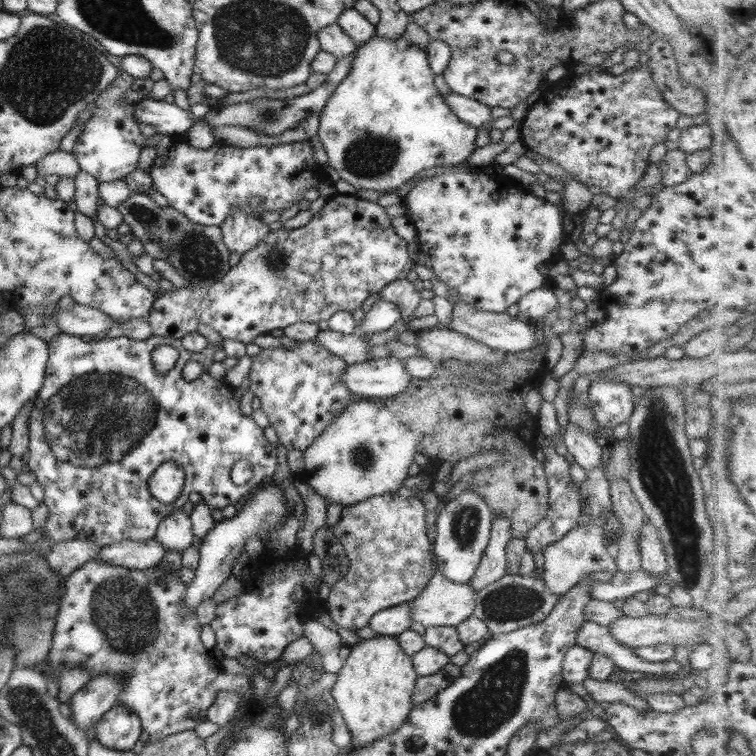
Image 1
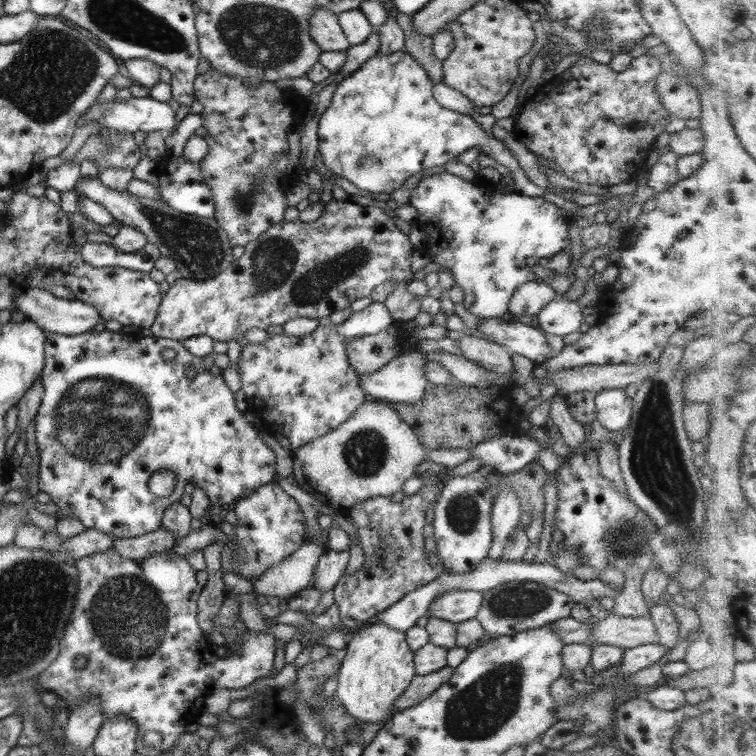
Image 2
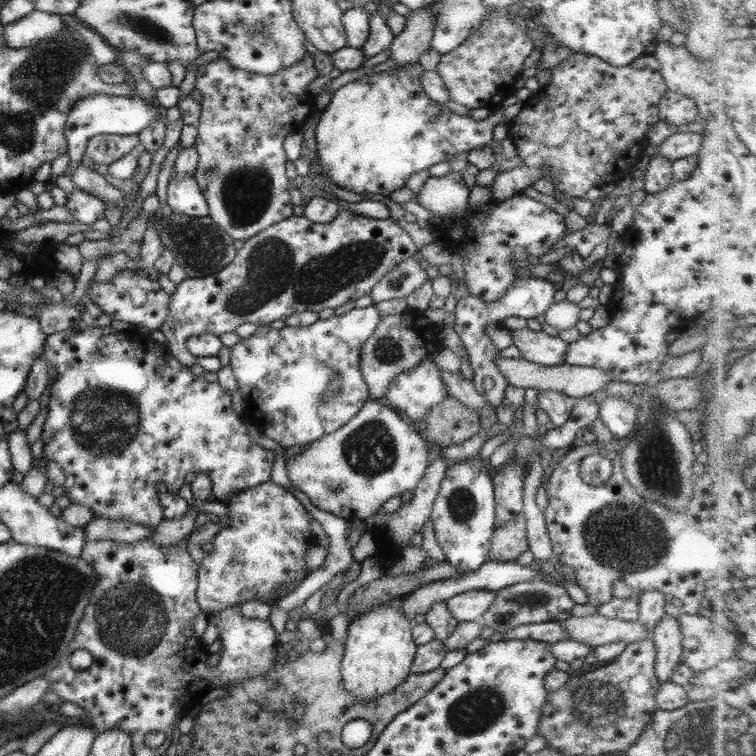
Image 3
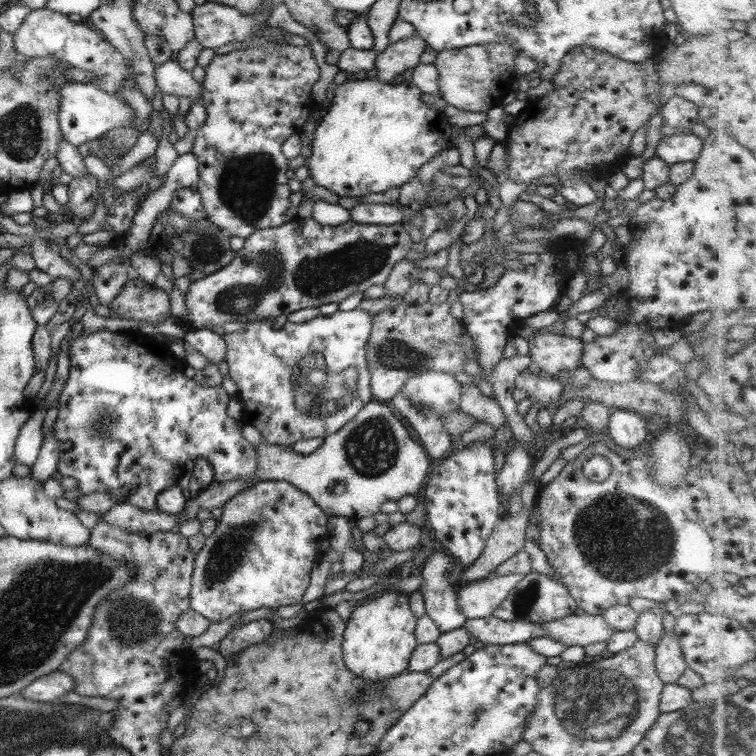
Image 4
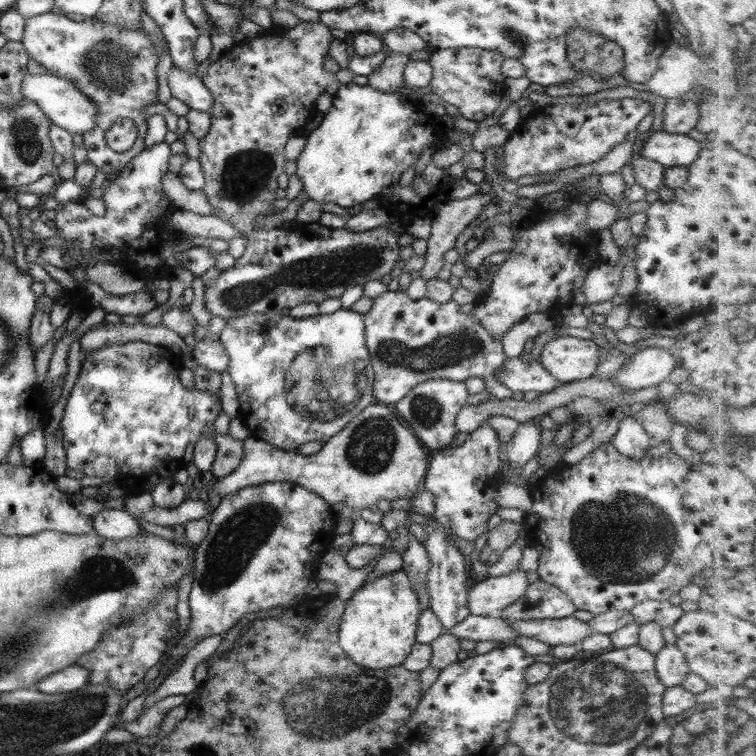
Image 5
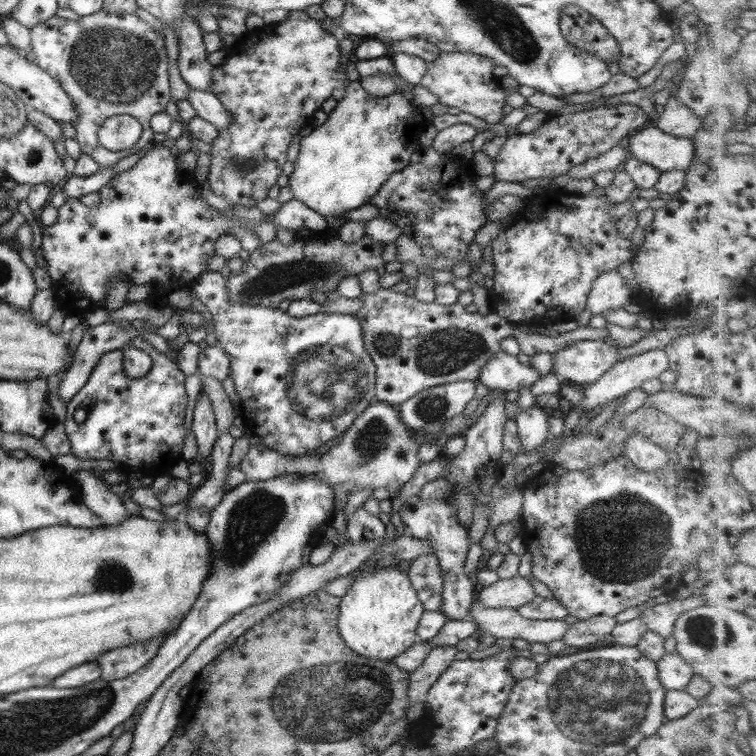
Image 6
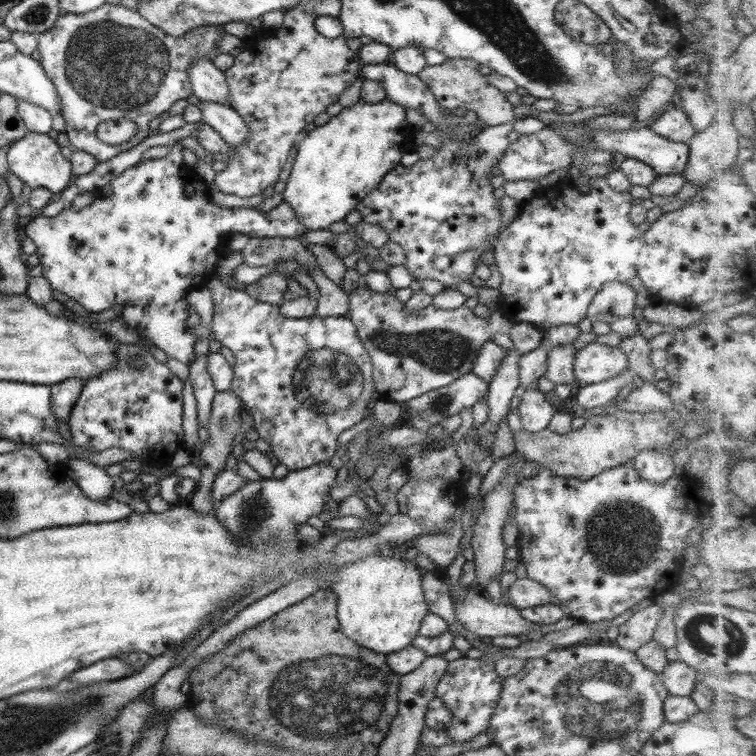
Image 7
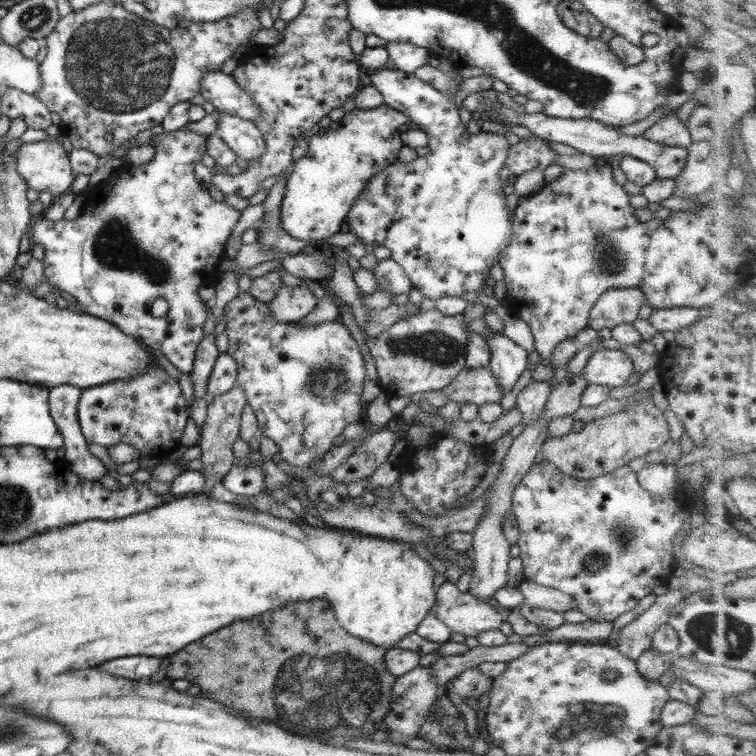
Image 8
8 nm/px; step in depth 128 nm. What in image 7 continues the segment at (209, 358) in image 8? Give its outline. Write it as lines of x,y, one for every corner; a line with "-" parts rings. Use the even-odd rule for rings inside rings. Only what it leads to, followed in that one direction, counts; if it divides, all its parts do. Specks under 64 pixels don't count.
207,354
195,357
188,364
188,380
196,400
196,418
201,427
206,427
207,419
211,415
211,403
215,396
215,388
207,372

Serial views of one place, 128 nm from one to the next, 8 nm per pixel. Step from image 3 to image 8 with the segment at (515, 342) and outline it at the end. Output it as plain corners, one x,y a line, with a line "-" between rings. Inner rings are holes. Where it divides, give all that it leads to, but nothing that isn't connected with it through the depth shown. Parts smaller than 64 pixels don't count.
599,348
593,351
581,370
588,384
621,387
633,373
631,359
619,349

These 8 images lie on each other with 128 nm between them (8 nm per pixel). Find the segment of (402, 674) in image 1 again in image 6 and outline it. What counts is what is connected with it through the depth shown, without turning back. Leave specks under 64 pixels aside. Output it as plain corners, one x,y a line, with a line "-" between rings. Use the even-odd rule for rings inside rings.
370,566
359,572
340,598
337,628
351,651
365,658
391,660
418,641
416,628
423,614
421,601
405,571

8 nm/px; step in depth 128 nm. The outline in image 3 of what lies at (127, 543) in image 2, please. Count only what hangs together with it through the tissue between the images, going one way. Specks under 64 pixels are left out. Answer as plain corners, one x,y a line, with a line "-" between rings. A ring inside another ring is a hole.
196,508
188,509
187,513
176,519
163,519
153,530
151,539
157,545
169,546
185,538
193,528
193,522
197,518
198,510

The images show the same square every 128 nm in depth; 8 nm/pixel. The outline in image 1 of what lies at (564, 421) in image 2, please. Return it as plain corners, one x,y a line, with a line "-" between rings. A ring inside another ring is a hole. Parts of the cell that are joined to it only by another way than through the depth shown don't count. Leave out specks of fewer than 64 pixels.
568,422
562,441
567,453
573,457
573,462
584,469
585,473
602,465
602,449
595,445
592,436
582,432
575,424

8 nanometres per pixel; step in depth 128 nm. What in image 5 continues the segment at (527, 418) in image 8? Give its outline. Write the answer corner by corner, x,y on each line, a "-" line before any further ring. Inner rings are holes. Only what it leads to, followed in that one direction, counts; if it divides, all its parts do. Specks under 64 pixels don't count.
532,420
517,426
511,441
506,444
509,468
522,468
539,452
541,433
541,429

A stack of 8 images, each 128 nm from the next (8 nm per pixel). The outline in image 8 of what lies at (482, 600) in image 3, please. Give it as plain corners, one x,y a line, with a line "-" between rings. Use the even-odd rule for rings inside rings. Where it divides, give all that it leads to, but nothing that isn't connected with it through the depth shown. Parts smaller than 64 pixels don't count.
527,580
519,583
517,589
521,592
521,605
559,613
575,610
573,599
557,589
541,586

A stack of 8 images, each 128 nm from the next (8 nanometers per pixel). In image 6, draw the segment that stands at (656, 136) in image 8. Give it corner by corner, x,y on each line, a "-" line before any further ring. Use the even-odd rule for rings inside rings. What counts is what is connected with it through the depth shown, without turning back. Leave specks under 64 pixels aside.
671,96
661,115
657,115
655,128
661,130
663,134
691,138
701,124
702,119
697,114
691,112
687,106
683,106
674,96

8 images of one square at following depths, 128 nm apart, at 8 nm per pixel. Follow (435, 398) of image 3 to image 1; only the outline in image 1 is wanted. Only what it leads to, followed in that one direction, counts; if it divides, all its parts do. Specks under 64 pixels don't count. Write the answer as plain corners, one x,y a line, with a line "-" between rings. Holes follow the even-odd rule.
393,357
347,364
341,376
343,385
355,398
389,398
407,390
411,378
401,360

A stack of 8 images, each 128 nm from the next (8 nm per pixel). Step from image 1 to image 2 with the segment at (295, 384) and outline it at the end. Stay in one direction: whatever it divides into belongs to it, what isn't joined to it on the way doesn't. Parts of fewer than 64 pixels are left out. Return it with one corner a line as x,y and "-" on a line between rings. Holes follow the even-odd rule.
371,301
337,326
335,323
318,325
306,335
281,333
268,335
261,343
245,344
236,364
249,415
259,419
280,447
290,452
336,430
368,399
359,385
358,374
347,363
343,342
347,338
377,334
392,322
391,314
383,303

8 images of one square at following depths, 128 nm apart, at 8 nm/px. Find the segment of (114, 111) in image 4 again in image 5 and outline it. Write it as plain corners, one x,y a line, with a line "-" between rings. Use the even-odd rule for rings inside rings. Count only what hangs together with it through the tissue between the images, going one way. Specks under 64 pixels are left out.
25,73
20,83
20,94
23,99
35,102
35,106
49,118
55,126
67,131
69,134
81,134
95,125
97,106
89,101
81,92
78,92
72,83
63,78
45,74

